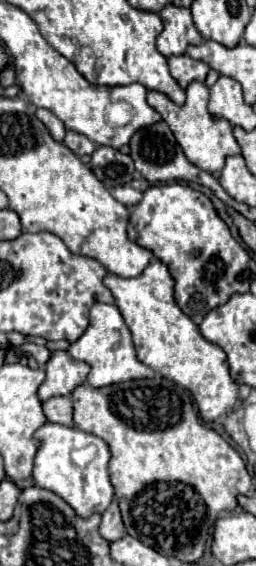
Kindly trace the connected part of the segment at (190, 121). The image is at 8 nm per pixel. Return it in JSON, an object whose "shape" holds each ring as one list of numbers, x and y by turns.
{"shape":[[194,81,192,85,188,85,186,103,182,107,178,107,168,97,164,97,162,93,156,93,156,91,148,91,148,105,154,107,162,115,162,119,168,123,168,127,174,133,178,145,182,147,186,159,190,163,194,163,196,167,200,167,202,171,218,173,224,167,226,157,240,153,240,145,236,143,228,121,224,121,224,119,216,121,210,117,210,113,208,113,208,87,204,83]]}

